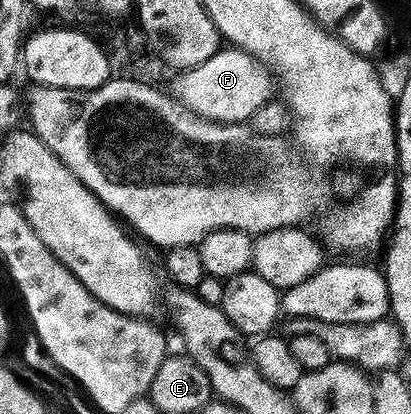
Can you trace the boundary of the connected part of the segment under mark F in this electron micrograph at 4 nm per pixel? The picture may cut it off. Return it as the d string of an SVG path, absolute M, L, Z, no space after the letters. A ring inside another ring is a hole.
M223 47L199 67L180 72L174 83L176 100L193 116L221 124L244 124L273 92L273 79L267 68L249 53L236 47Z

